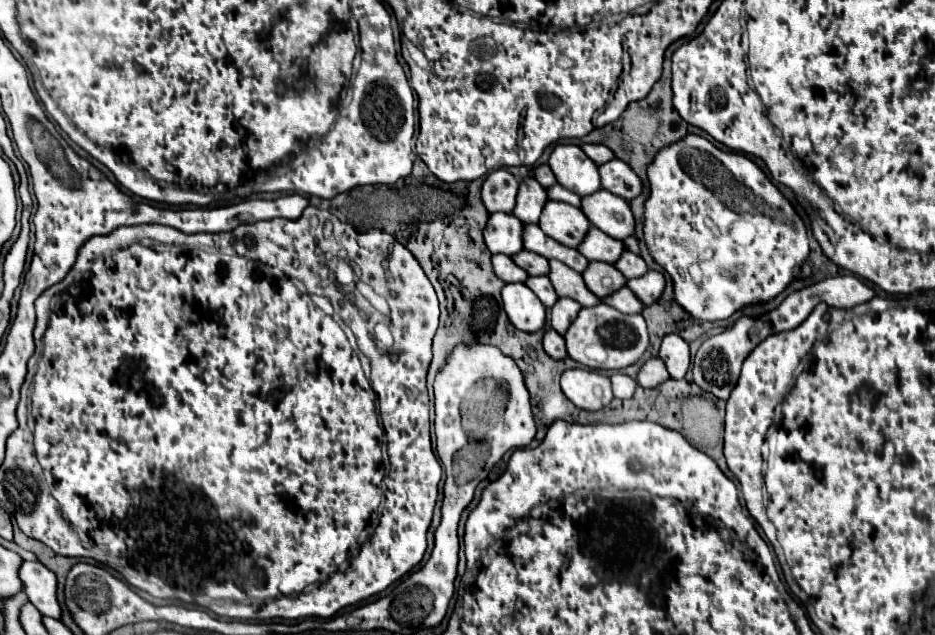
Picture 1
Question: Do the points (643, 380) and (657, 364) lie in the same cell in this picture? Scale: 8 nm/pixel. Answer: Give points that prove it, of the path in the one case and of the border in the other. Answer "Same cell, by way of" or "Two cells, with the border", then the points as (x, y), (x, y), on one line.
Same cell, by way of (653, 374)

